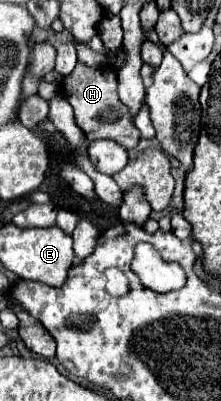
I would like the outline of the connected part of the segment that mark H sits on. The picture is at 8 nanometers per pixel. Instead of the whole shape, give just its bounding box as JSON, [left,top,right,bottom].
[61,62,141,150]

